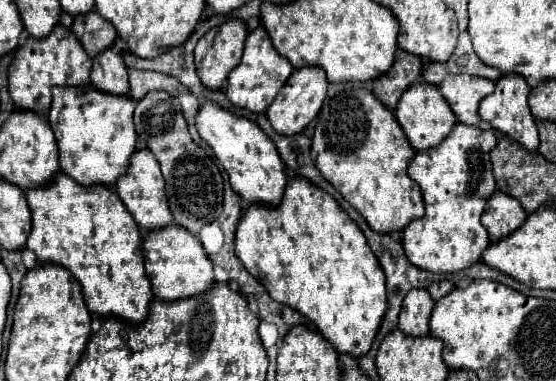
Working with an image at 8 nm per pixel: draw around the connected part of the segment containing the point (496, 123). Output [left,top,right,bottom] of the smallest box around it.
[479,74,539,150]

